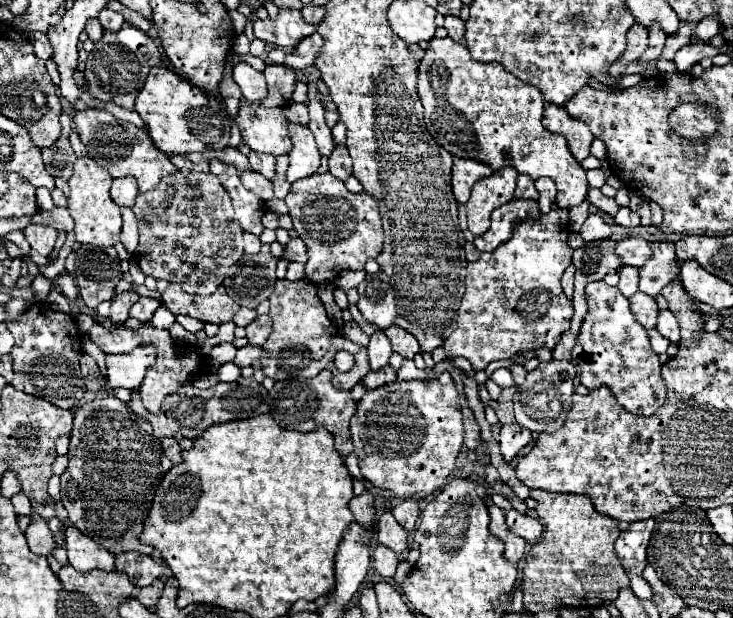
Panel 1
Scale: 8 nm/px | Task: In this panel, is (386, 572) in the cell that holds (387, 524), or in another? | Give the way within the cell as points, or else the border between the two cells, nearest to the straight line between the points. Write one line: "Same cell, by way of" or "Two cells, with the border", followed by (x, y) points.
Two cells, with the border (376, 541), (379, 544), (383, 544), (383, 546), (390, 548), (393, 552), (395, 552), (395, 554), (398, 554), (398, 557), (401, 558)

